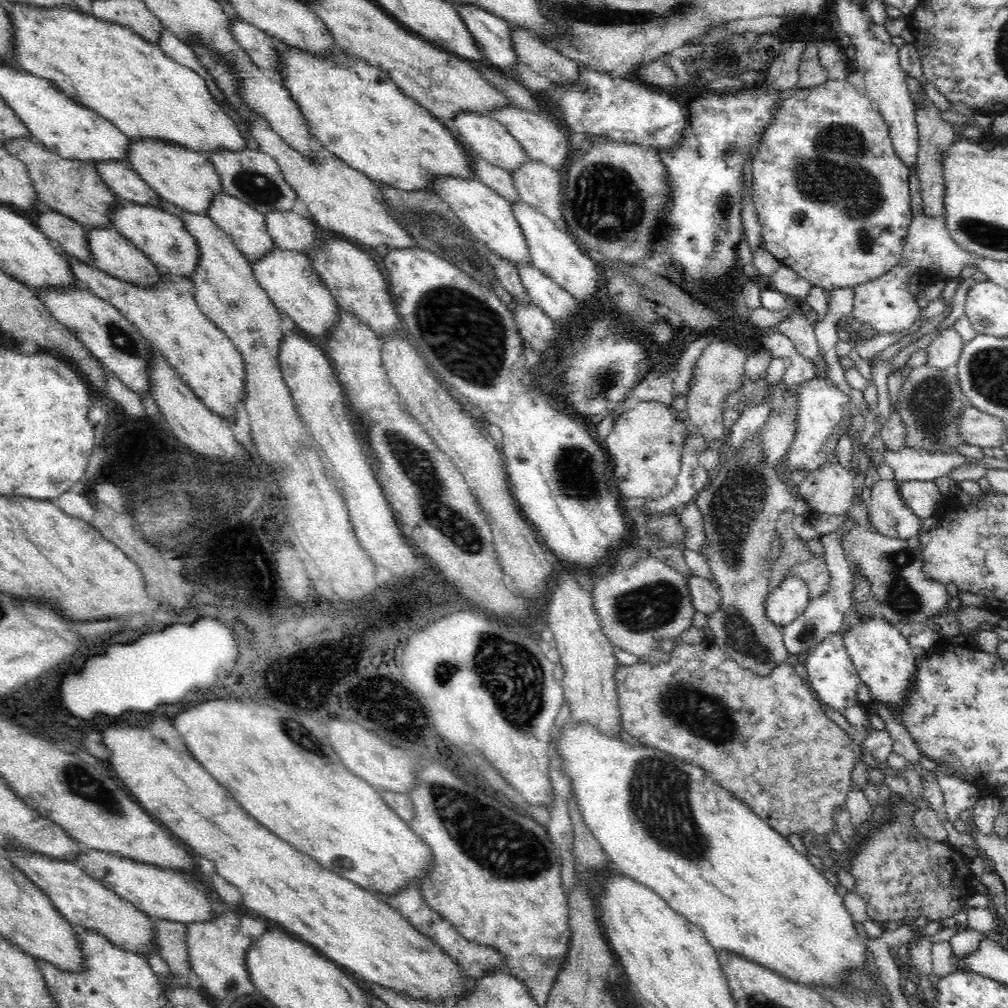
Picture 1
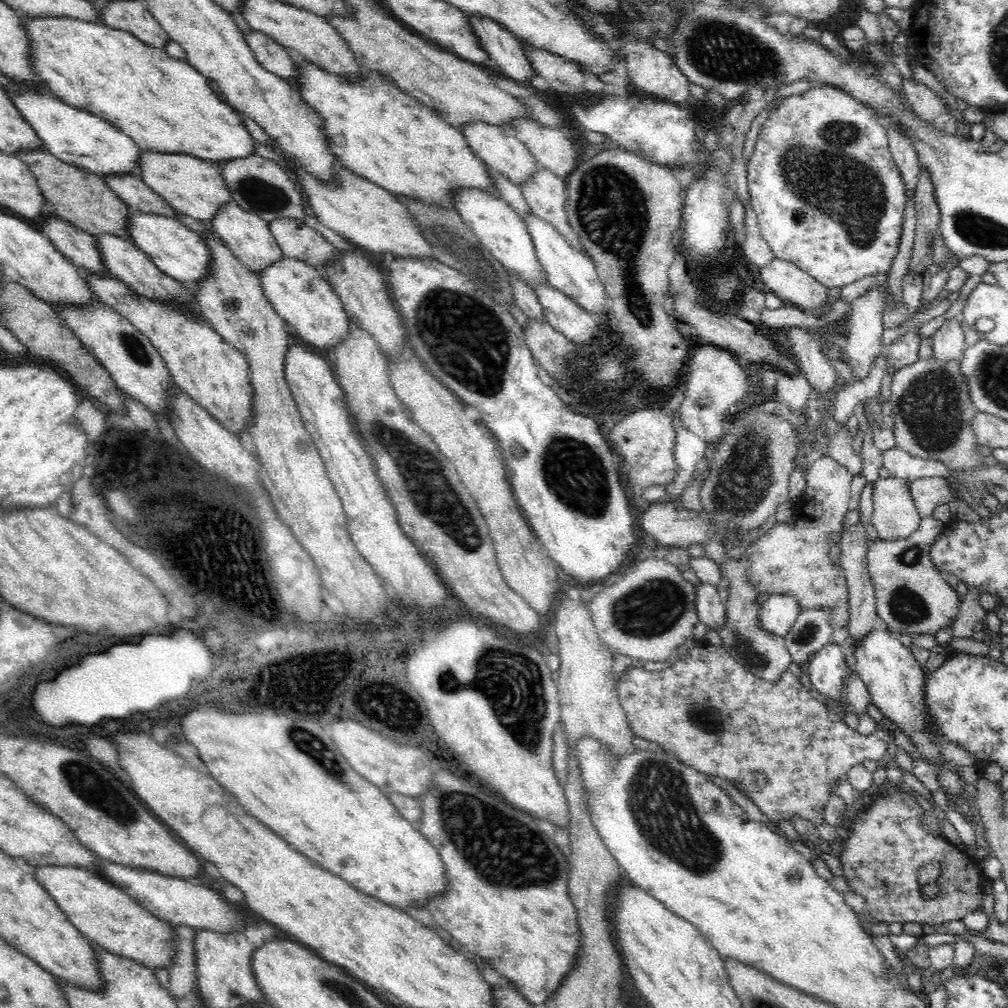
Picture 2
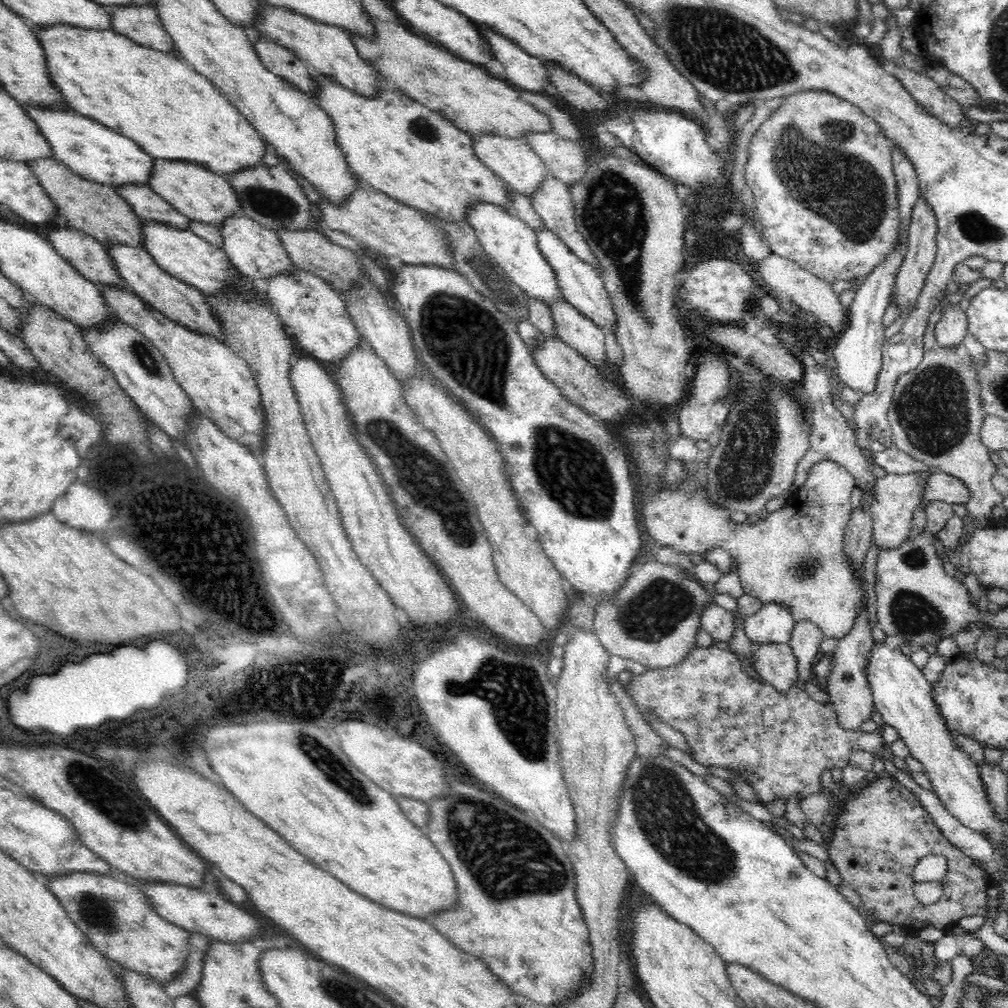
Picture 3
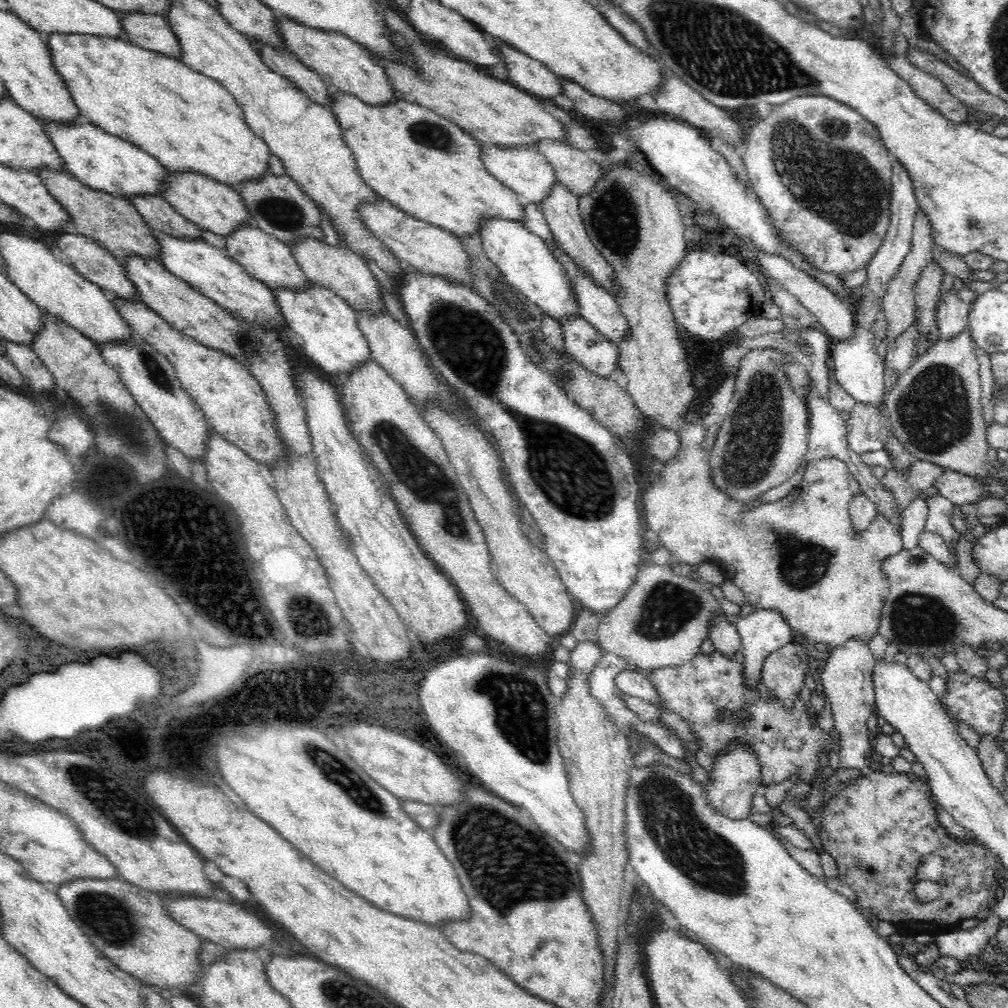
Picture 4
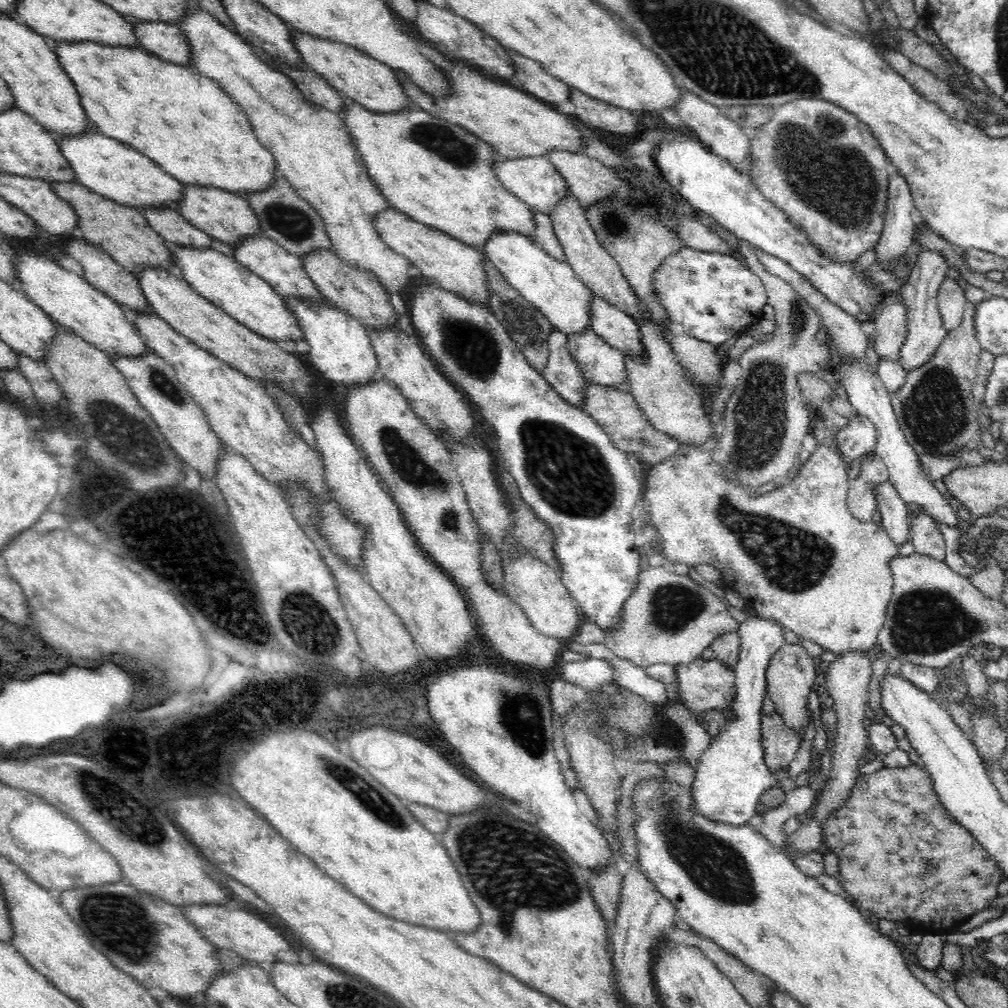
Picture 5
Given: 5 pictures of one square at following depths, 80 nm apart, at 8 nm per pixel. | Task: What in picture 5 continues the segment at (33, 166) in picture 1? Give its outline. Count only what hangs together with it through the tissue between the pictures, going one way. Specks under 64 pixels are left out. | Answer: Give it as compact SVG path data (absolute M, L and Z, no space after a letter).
M50 181L52 190L68 203L77 214L77 227L84 240L104 249L126 271L138 274L145 266L162 267L168 273L181 276L181 270L175 266L170 245L158 234L147 221L147 218L134 207L123 206L108 197L95 193L77 181Z

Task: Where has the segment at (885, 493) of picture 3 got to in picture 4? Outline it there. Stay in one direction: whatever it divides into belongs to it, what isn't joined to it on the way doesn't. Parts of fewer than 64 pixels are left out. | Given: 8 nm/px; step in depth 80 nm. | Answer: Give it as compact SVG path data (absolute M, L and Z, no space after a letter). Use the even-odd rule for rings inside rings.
M702 398L696 404L696 412L694 412L696 416L684 423L684 430L679 434L681 441L679 452L672 460L663 464L660 477L655 479L650 488L644 492L642 499L639 500L644 509L644 518L646 518L645 522L648 528L658 534L661 546L665 547L673 555L673 558L676 558L676 562L690 565L708 562L718 565L724 572L724 578L731 579L742 590L745 600L754 604L755 609L774 609L774 611L778 611L778 614L784 616L784 619L788 621L788 625L792 627L792 632L804 633L804 637L808 639L810 644L815 645L817 642L824 642L831 649L835 649L836 647L842 647L852 637L860 637L862 641L869 641L874 635L878 634L877 630L879 629L884 601L889 595L889 577L883 573L881 567L883 560L903 550L900 527L890 523L884 517L884 513L878 511L875 519L864 532L855 532L852 519L849 516L849 501L852 500L852 486L855 484L855 481L844 461L838 460L834 456L824 456L824 458L818 458L818 460L812 460L813 462L808 463L801 484L798 487L794 487L787 497L783 499L773 503L760 503L759 506L755 507L745 506L745 504L732 500L725 492L715 487L709 457L706 458L708 452L701 447L707 430L702 418L702 408L704 408L706 402L708 402L708 398ZM915 458L910 464L910 472L896 474L895 470L890 470L884 478L880 478L879 482L882 488L894 495L896 504L903 513L916 500L916 496L932 487L934 480L944 472L946 469L928 463L928 460Z

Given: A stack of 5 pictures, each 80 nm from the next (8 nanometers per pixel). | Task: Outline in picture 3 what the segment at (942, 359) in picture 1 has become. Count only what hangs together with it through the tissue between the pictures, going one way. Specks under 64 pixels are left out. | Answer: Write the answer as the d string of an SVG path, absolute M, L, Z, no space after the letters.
M954 303L943 309L943 314L935 326L937 346L952 348L958 346L968 333L967 316L964 307Z

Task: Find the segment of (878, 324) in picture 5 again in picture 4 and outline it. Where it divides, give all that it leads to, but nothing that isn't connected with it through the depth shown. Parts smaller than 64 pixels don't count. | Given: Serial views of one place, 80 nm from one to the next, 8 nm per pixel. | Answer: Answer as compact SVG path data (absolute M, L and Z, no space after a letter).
M919 209L913 225L911 249L905 256L896 276L890 281L888 292L886 292L886 296L882 300L882 313L880 316L887 320L887 346L892 341L895 341L897 336L900 336L914 322L914 308L916 308L916 303L914 303L914 288L916 288L916 280L920 278L924 268L933 260L932 244L934 244L934 239L932 238L932 227L930 227L928 215Z

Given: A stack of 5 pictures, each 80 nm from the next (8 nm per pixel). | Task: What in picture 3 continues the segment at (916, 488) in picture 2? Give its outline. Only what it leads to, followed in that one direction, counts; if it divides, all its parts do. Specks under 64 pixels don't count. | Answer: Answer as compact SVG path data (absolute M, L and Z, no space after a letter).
M938 471L926 480L926 486L924 486L924 492L921 496L921 504L925 507L930 502L936 502L936 500L943 500L948 504L966 504L970 497L968 487L960 479Z

